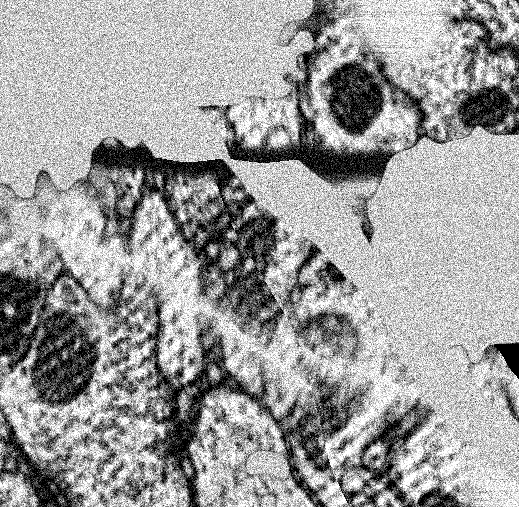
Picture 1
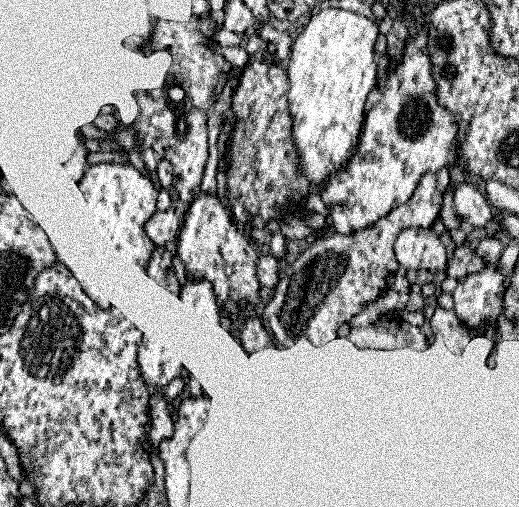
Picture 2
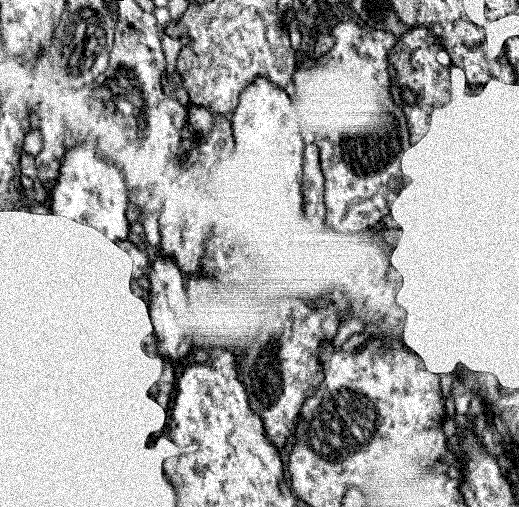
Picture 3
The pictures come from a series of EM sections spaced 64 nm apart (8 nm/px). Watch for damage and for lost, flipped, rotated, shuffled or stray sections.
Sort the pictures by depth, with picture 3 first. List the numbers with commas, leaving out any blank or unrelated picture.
3, 1, 2

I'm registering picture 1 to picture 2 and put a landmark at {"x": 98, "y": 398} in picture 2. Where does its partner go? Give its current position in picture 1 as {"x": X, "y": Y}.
{"x": 120, "y": 415}

